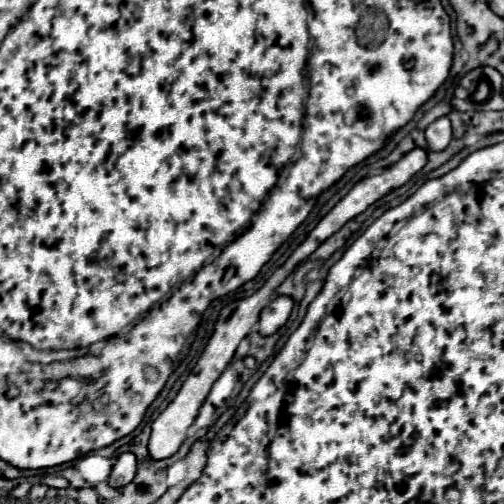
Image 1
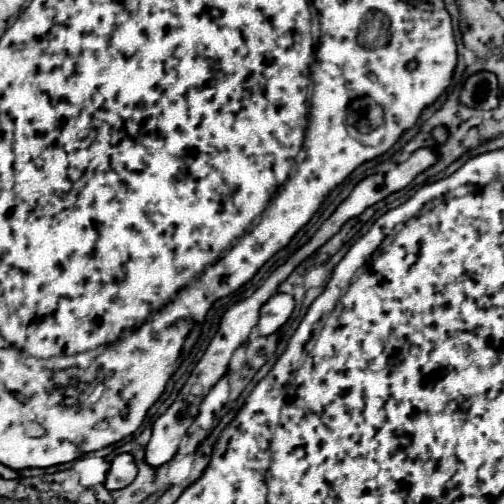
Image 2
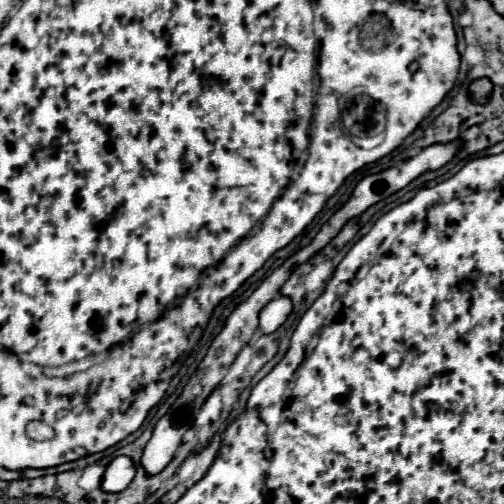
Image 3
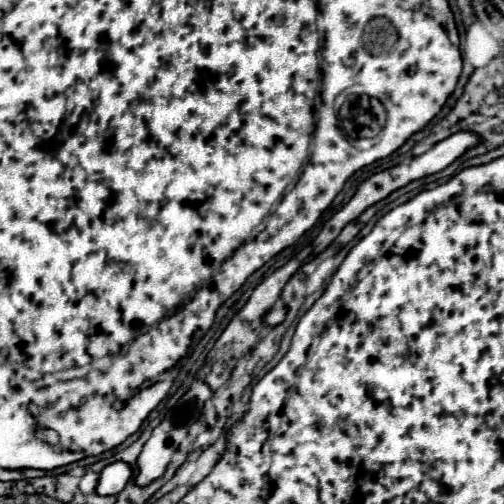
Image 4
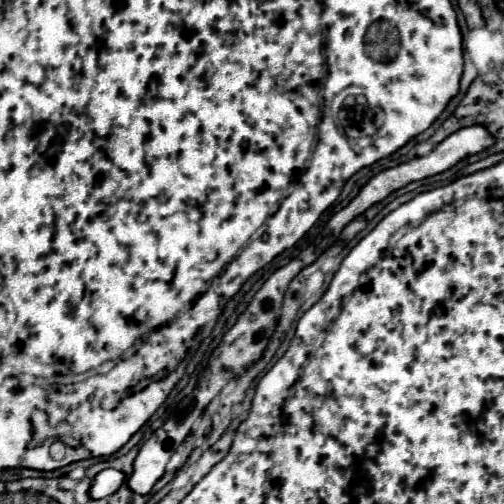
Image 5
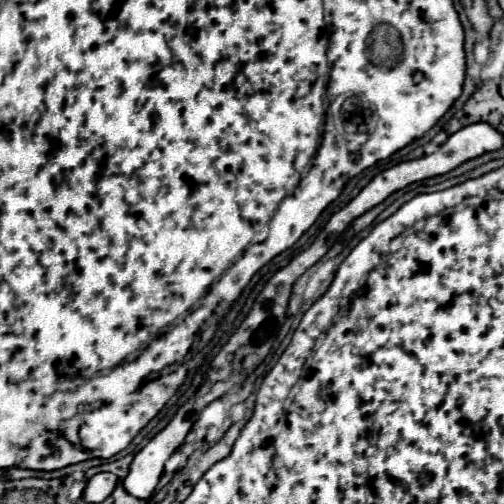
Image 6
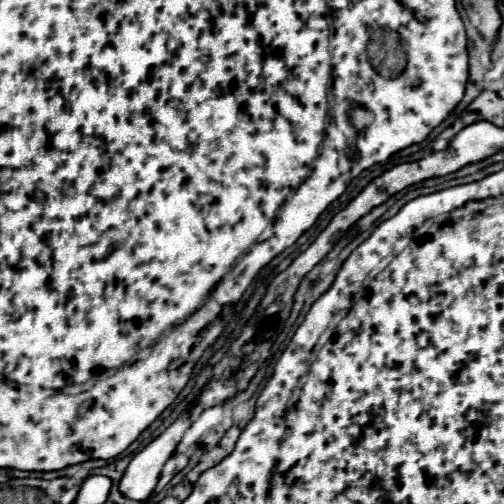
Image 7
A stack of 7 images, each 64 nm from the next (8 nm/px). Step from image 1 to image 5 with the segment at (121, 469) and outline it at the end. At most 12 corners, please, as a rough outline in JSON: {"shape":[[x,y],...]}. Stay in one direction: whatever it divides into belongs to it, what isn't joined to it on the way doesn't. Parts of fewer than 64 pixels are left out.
{"shape":[[102,470],[90,486],[90,498],[114,494],[126,476],[120,470]]}

